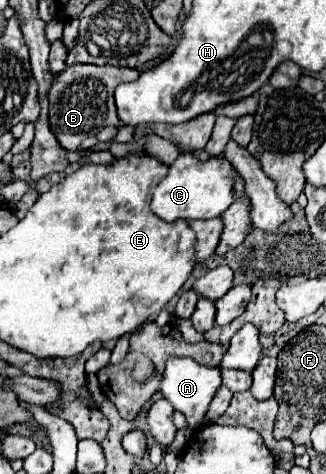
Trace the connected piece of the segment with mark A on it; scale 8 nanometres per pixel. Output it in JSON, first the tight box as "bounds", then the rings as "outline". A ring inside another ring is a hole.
{"bounds":[160,356,222,428],"outline":[[[170,356],[166,360],[166,368],[162,372],[160,392],[174,406],[174,410],[180,410],[186,416],[188,428],[196,428],[204,422],[204,414],[206,414],[208,404],[210,404],[212,396],[216,394],[216,388],[220,386],[220,382],[222,382],[222,378],[220,378],[218,368],[198,364],[198,362],[194,362],[194,358]]]}

